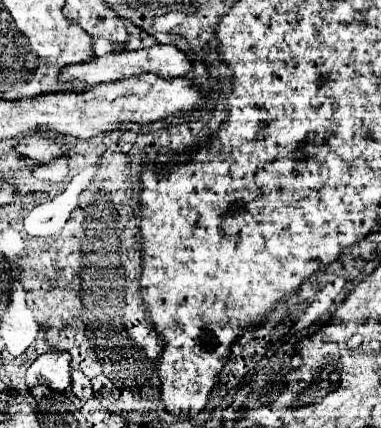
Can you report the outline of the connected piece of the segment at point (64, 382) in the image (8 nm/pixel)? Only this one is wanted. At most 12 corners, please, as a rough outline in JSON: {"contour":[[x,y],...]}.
{"contour":[[42,353],[26,373],[26,385],[70,387],[70,355]]}

